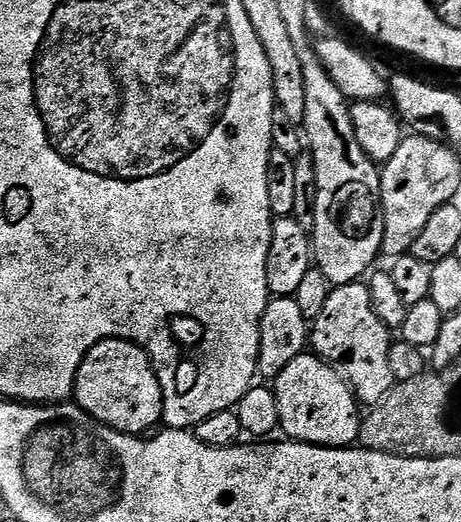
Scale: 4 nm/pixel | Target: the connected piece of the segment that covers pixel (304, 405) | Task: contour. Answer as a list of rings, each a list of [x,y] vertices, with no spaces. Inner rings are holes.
[[[304,351],[273,378],[274,407],[278,424],[295,443],[325,444],[329,447],[347,447],[358,438],[360,431],[360,402],[355,400],[351,386],[327,362]]]

